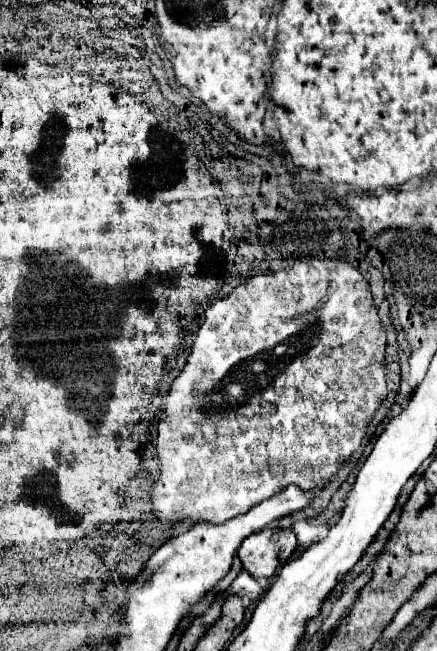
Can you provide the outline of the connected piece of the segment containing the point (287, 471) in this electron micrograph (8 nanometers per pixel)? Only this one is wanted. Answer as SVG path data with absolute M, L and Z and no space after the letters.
M297 259L291 267L279 271L265 271L249 279L245 285L235 287L229 297L217 301L205 311L205 323L197 333L197 339L191 347L187 365L173 381L169 397L163 405L159 417L159 443L157 453L161 461L161 477L153 487L153 513L161 521L183 521L191 517L197 521L225 523L241 513L247 513L251 507L273 497L285 485L299 485L303 489L329 481L341 463L349 459L361 445L367 427L373 419L375 409L387 397L385 387L385 329L377 315L377 309L371 299L371 289L367 279L349 263L335 259Z

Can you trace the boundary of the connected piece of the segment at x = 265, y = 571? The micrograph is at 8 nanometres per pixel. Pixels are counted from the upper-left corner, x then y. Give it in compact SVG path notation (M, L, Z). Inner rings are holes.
M265 527L243 539L237 555L255 579L269 579L297 549L297 537L291 529Z

